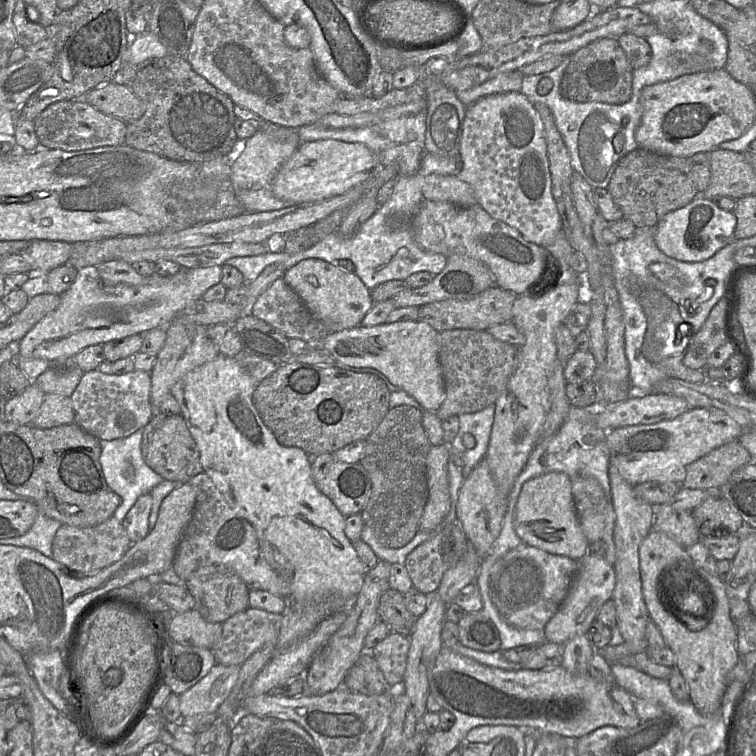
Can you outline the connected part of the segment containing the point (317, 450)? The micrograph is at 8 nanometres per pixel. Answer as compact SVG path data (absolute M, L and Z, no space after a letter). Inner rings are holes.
M294 361L279 365L275 372L255 387L252 396L252 403L260 418L271 430L279 444L301 448L312 457L324 453L334 453L355 441L365 441L388 412L389 400L388 387L374 374L352 372L336 365Z

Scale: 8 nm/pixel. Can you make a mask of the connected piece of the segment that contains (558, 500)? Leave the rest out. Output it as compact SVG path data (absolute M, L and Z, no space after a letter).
M545 473L528 479L522 485L515 506L514 528L524 543L551 554L566 556L578 561L587 555L590 543L581 528L572 494L570 477L565 473Z

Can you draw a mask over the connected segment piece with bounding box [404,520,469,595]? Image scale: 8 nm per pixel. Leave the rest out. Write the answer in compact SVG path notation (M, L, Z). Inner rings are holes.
M454 521L443 528L433 538L416 547L406 558L405 567L414 588L429 595L438 591L445 572L454 567L467 553L469 540L459 521Z

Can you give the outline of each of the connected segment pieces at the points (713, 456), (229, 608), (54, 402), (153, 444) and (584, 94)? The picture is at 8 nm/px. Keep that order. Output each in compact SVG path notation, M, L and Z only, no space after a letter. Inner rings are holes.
M734 440L690 464L682 485L688 489L720 488L736 470L751 462L748 450Z
M223 564L198 568L183 585L195 599L194 609L208 622L223 623L234 614L249 608L249 587L232 569Z
M45 394L39 414L31 425L39 429L50 429L74 422L74 411L71 398Z
M158 413L142 429L141 452L146 464L163 479L187 483L203 472L198 447L181 415Z
M618 38L599 39L570 56L570 63L564 72L560 91L564 98L574 102L624 104L632 96L633 71Z

